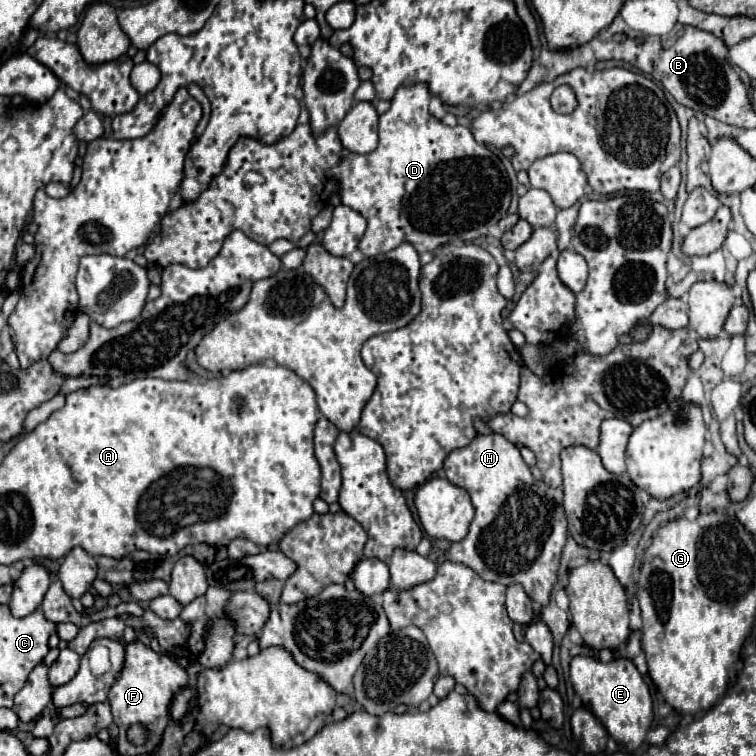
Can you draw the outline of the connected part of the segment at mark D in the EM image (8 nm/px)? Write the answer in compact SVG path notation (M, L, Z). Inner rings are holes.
M425 83L397 89L387 113L379 117L379 145L365 155L341 157L341 141L337 127L329 127L325 133L315 135L309 123L298 124L295 131L277 143L261 143L253 137L241 137L229 151L227 165L213 177L209 187L195 199L161 219L159 235L145 247L147 265L169 267L173 263L187 265L191 269L205 267L221 249L221 241L235 229L241 229L257 243L271 245L275 239L289 239L297 243L309 229L315 211L321 210L329 195L339 193L343 205L353 207L367 219L367 231L359 241L359 249L367 255L387 253L401 243L409 241L419 253L435 251L439 245L455 241L473 241L487 235L489 227L497 223L509 209L509 177L501 159L485 145L477 143L471 129L457 125L447 127L441 119L429 113L431 93ZM249 171L257 171L265 177L263 185L243 189L243 179Z

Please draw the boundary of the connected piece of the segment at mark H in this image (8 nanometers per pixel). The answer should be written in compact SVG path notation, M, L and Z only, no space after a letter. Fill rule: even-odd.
M499 433L479 435L471 445L455 449L445 459L443 469L449 481L469 489L469 495L475 507L475 519L471 521L469 535L463 541L453 543L451 549L445 551L445 559L469 565L485 581L495 581L503 585L521 583L527 595L535 603L547 605L551 589L557 581L561 549L567 539L567 515L563 509L563 489L553 489L543 481L535 481L519 449Z

